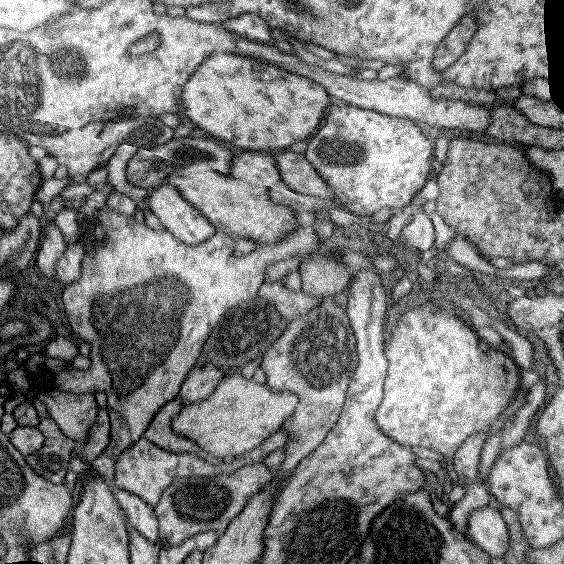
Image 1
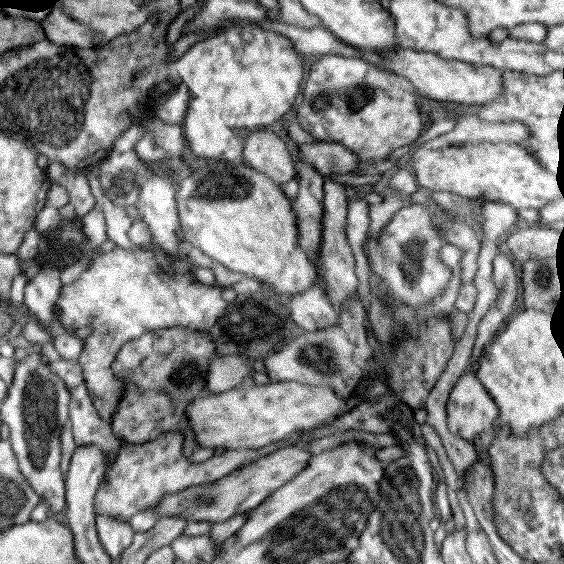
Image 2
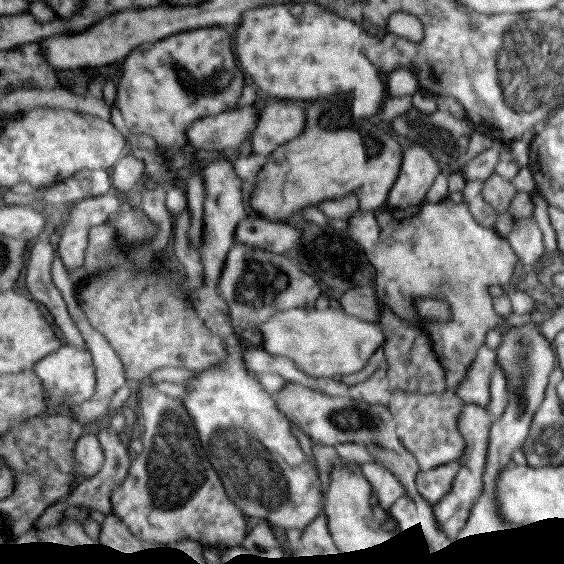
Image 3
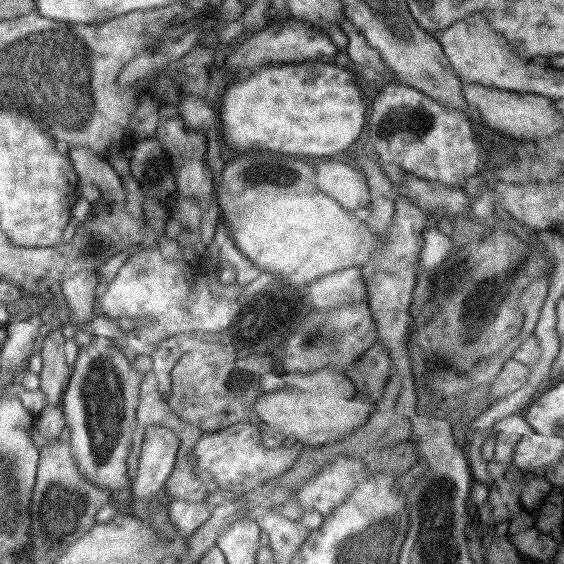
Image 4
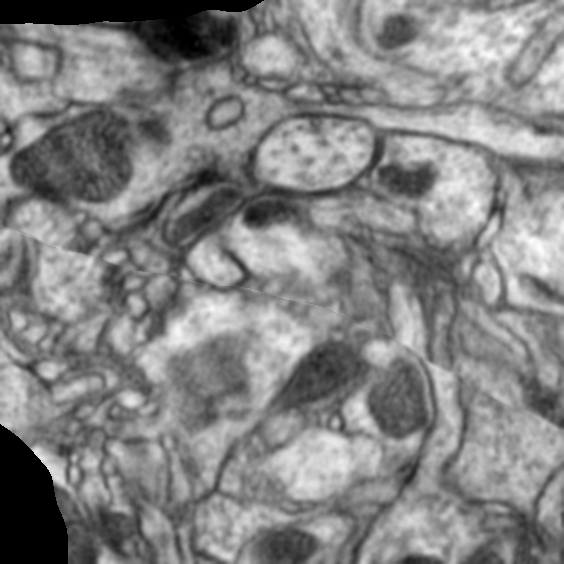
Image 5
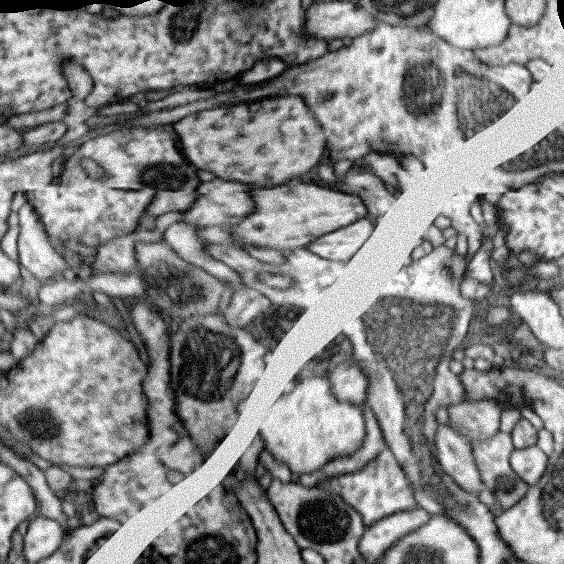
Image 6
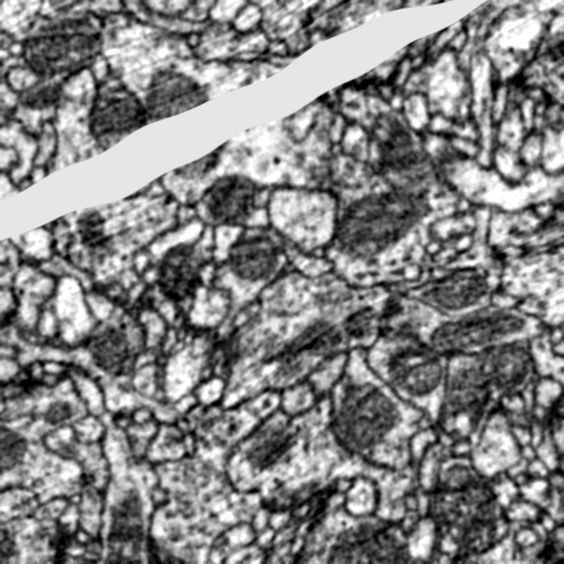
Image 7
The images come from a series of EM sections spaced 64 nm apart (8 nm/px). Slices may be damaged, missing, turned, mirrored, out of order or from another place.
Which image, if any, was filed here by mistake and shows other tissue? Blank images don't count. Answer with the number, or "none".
7

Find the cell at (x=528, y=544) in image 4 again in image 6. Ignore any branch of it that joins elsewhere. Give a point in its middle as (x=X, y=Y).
(x=44, y=534)

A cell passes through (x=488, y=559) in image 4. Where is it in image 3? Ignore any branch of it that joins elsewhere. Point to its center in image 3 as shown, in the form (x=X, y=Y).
(x=93, y=494)

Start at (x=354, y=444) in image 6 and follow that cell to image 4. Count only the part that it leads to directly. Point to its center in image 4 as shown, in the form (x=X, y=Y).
(x=315, y=411)

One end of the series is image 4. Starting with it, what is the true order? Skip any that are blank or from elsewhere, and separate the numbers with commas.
4, 2, 3, 5, 1, 6

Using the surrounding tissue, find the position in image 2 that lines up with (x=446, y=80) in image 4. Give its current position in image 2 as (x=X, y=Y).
(x=398, y=53)

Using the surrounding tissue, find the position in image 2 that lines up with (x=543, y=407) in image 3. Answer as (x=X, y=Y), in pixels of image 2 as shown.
(x=14, y=457)

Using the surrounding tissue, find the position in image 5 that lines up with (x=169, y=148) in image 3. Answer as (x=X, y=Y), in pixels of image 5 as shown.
(x=447, y=244)

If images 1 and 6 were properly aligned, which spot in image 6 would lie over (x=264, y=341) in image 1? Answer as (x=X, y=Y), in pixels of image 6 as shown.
(x=264, y=342)

